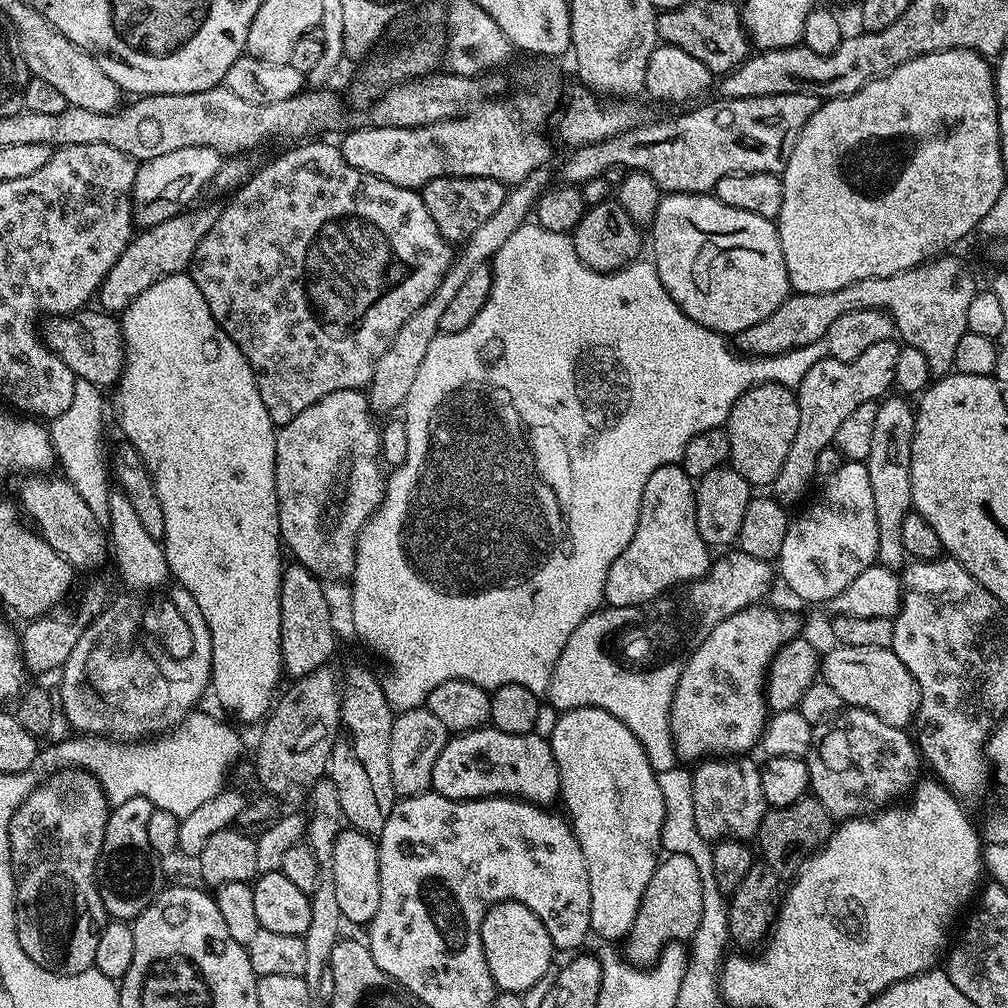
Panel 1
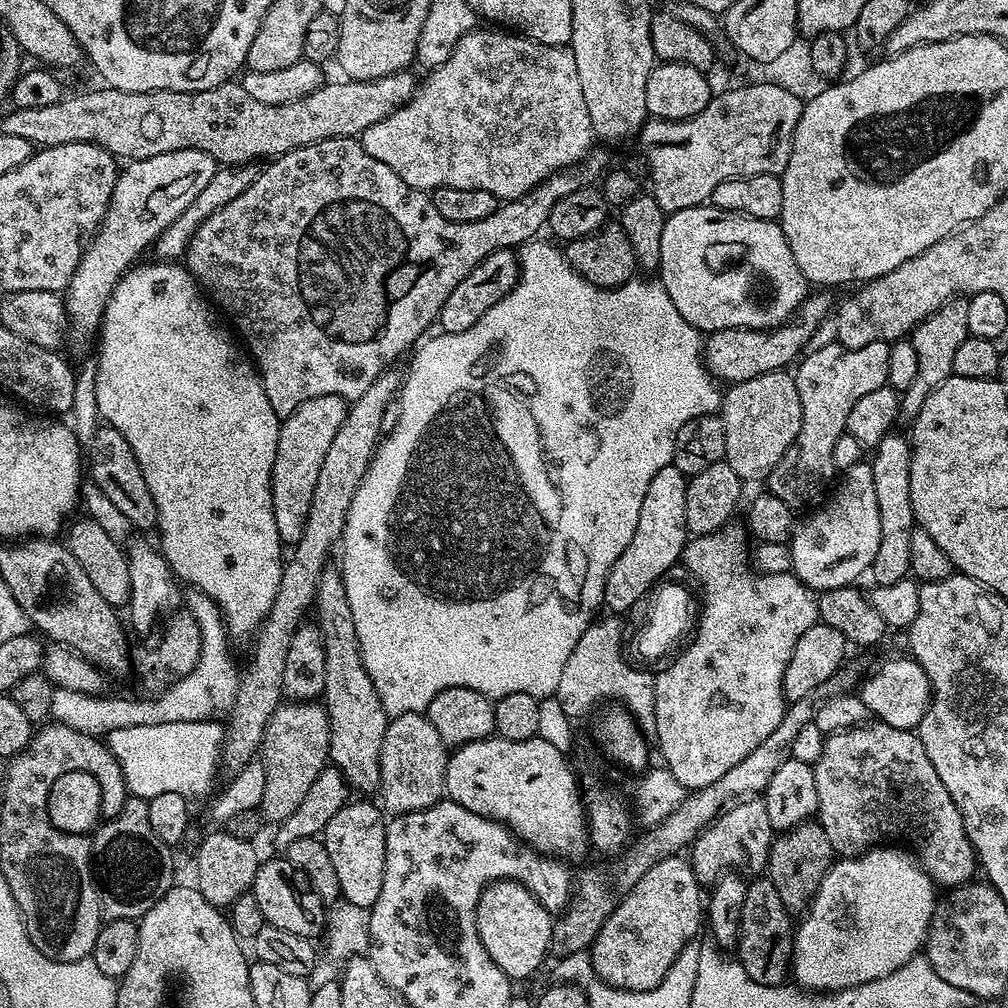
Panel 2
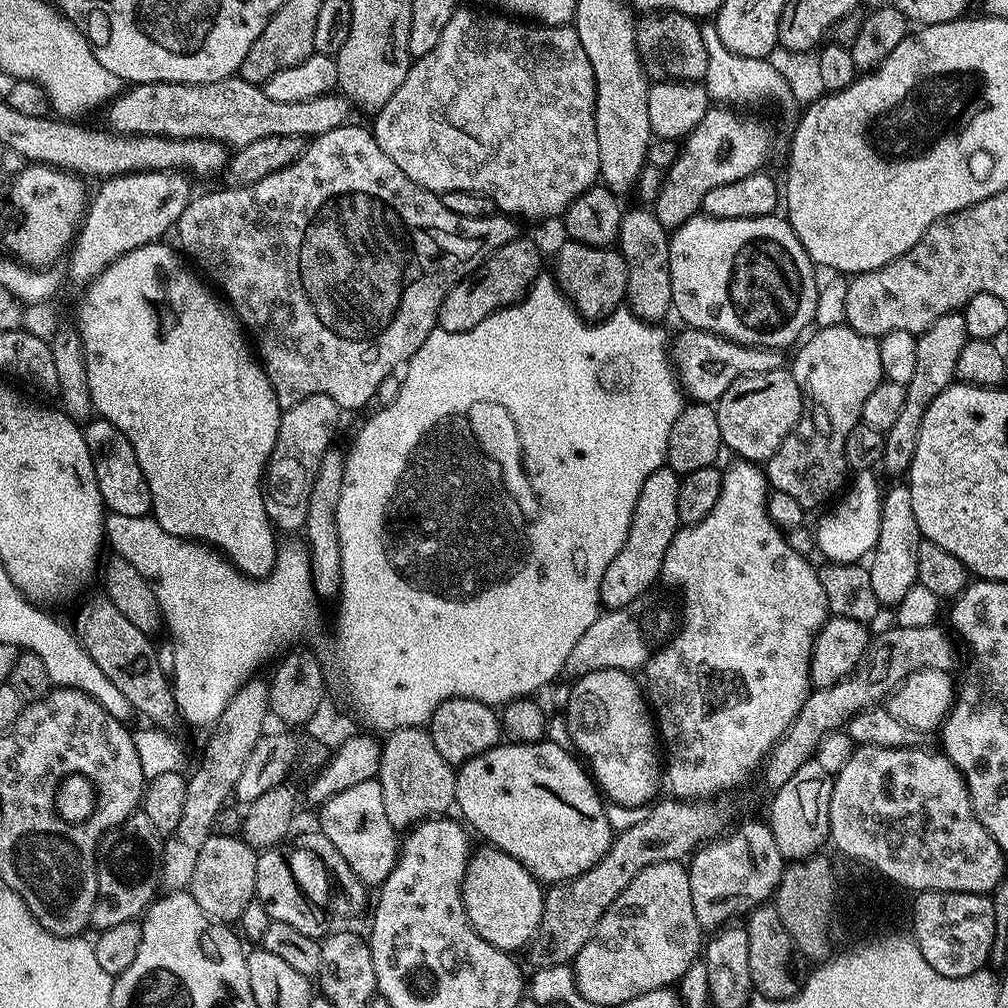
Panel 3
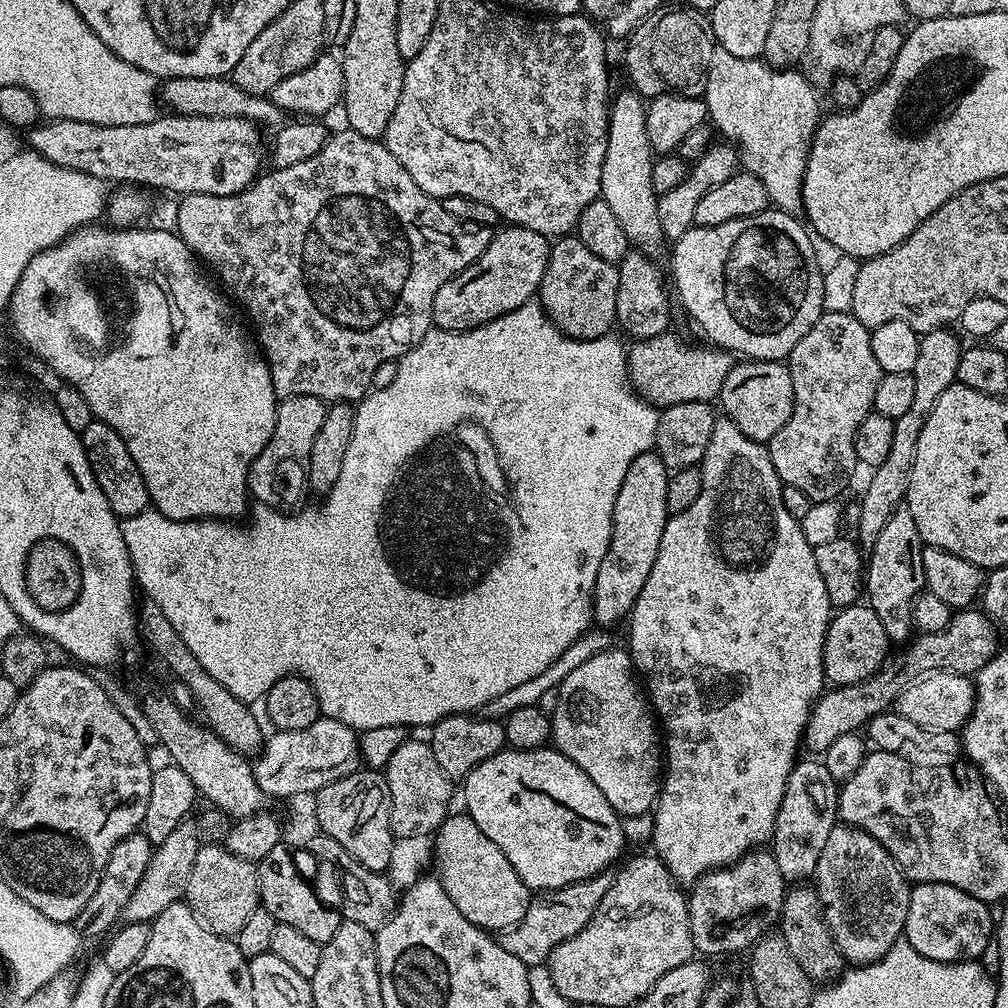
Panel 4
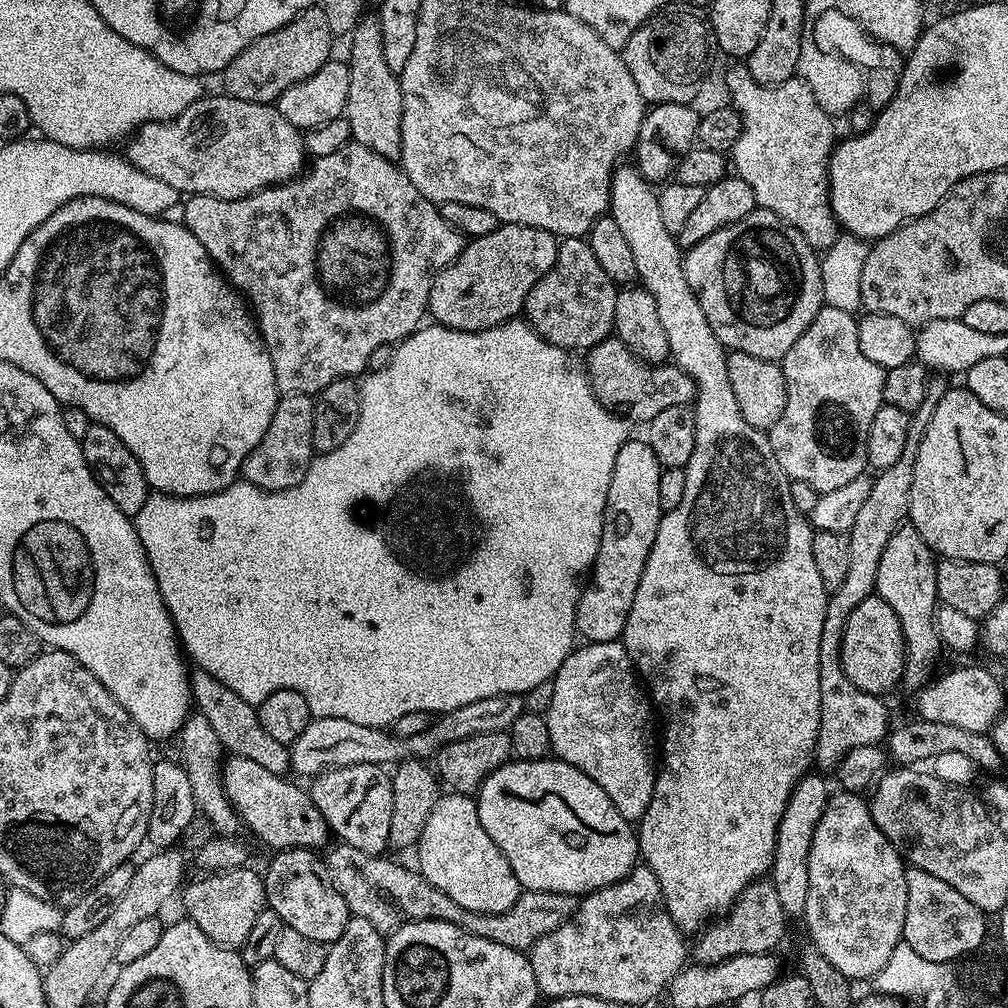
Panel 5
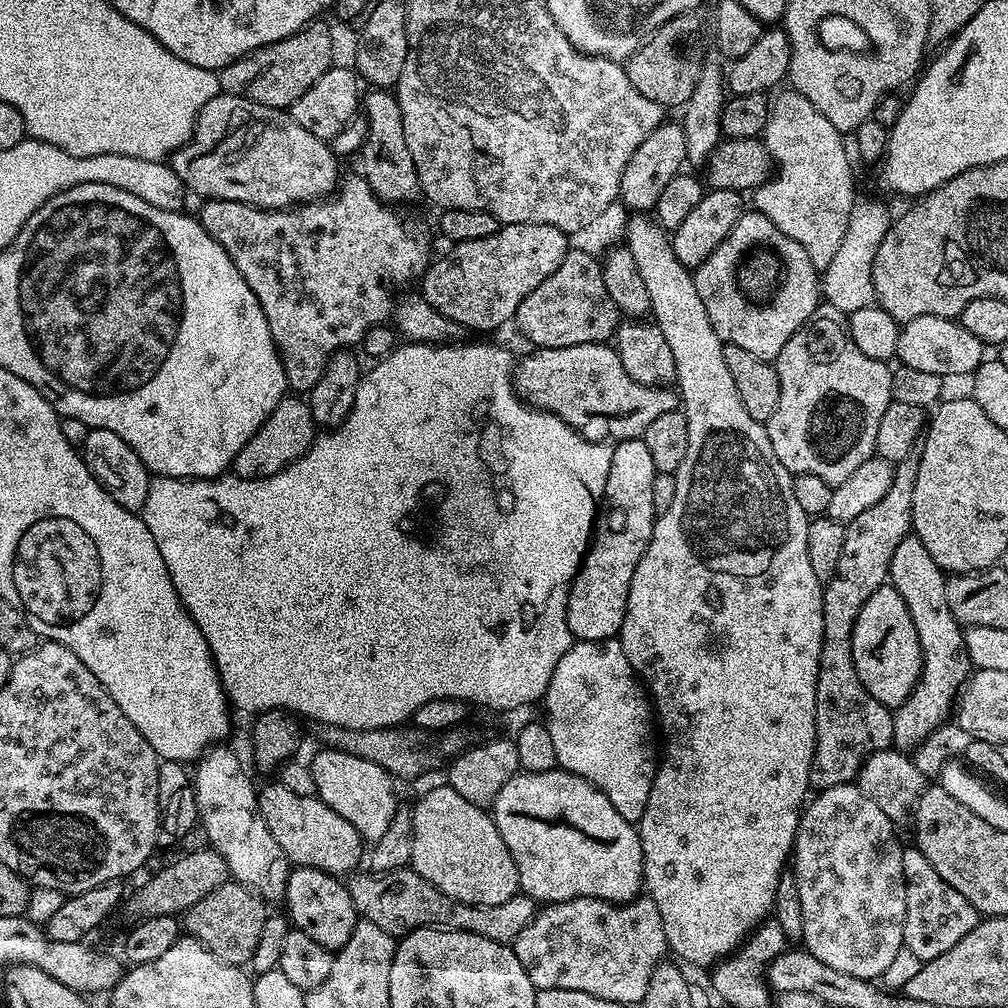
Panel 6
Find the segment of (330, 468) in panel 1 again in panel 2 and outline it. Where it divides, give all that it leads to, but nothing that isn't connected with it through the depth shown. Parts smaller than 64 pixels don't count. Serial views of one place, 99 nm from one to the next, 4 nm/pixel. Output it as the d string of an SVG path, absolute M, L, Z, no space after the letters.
M322 394L322 398L310 398L294 414L283 417L272 467L272 501L274 522L278 522L278 534L285 545L295 546L302 538L318 470L328 463L326 450L330 450L330 442L334 442L334 434L338 434L338 426L342 426L347 413L348 404L342 397Z

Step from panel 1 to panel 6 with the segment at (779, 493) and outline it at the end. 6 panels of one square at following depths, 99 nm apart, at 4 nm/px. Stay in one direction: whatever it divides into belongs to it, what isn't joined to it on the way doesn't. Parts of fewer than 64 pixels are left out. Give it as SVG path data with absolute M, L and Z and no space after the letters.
M821 302L814 310L814 314L810 314L810 318L792 335L790 342L786 342L786 346L782 346L782 350L776 356L774 363L778 374L780 393L778 394L778 406L774 409L774 414L770 414L766 427L770 446L774 446L774 454L778 454L778 462L782 462L782 466L786 466L786 470L793 474L818 474L818 478L822 478L830 485L841 484L846 478L849 478L850 474L854 473L854 470L857 470L862 462L866 462L867 459L874 456L878 425L882 423L882 414L886 414L886 410L893 401L892 368L883 360L866 358L866 354L862 354L862 350L858 350L858 346L854 346L854 342L848 336L847 315L839 312L837 308L830 306L827 302Z

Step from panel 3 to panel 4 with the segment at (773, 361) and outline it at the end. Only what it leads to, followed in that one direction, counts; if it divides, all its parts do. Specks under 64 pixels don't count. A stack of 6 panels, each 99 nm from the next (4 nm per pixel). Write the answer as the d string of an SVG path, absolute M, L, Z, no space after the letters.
M669 330L658 334L654 338L636 340L628 348L628 380L632 383L638 395L643 400L657 409L663 410L674 406L678 402L709 402L715 401L722 390L722 382L726 382L726 374L730 374L734 363L733 353L724 351L723 348L707 346L699 348L698 345L688 345L686 341L679 340L674 334L675 331Z

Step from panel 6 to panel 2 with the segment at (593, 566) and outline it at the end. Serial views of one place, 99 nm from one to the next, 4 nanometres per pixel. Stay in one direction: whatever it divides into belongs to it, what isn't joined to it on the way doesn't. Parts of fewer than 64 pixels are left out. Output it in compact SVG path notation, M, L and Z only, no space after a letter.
M672 464L666 465L662 470L658 470L658 474L654 474L654 479L646 490L646 498L642 498L642 511L638 514L638 530L634 530L634 538L630 538L630 546L626 546L622 554L618 554L614 566L608 571L603 607L612 611L609 613L627 613L638 602L638 598L648 594L654 584L662 581L666 570L681 563L684 545L690 539L686 530L686 486L688 482L689 477L681 474Z

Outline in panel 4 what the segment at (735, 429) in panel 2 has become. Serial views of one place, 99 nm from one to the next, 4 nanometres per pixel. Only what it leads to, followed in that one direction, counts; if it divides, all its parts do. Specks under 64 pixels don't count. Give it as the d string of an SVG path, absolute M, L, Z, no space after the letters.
M750 360L733 363L722 390L718 404L724 407L723 415L746 434L746 438L767 442L786 426L794 406L794 382L790 378L787 363L779 360Z

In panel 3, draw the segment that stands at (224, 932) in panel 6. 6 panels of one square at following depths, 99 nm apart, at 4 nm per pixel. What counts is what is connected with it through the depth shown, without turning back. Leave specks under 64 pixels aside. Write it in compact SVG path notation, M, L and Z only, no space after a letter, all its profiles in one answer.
M212 835L206 838L202 850L198 854L198 862L194 866L194 878L190 891L194 902L202 906L202 910L211 920L221 922L239 921L242 910L256 898L254 878L258 871L257 849L251 848L240 836Z

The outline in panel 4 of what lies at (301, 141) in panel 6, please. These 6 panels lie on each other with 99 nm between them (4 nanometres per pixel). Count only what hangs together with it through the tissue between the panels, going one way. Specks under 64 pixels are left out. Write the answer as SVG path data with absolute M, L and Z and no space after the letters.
M160 114L150 122L134 126L106 126L73 120L48 120L35 125L27 133L27 136L29 135L27 147L58 166L94 174L96 178L109 182L117 180L117 185L120 186L165 188L168 192L186 196L190 194L229 196L241 192L261 175L260 163L263 160L265 163L266 160L266 144L260 141L260 132L261 129L251 120L233 116Z

